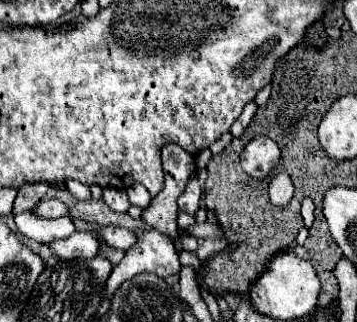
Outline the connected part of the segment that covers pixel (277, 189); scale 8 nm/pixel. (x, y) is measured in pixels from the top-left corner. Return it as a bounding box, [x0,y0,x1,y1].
[270,173,294,207]

